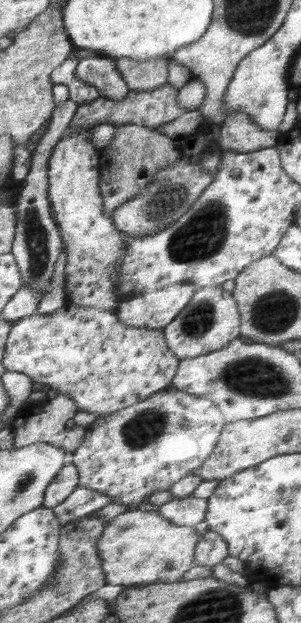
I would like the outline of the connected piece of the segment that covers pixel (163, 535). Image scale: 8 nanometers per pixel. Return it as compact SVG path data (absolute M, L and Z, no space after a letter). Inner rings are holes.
M136 508L108 521L98 542L98 555L109 584L129 587L171 583L182 580L184 572L195 566L194 554L200 540L192 525L178 525L157 512L142 512Z

